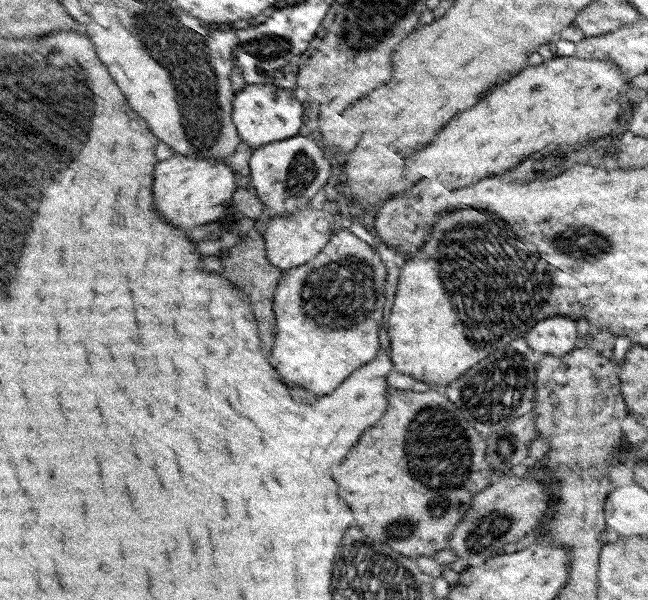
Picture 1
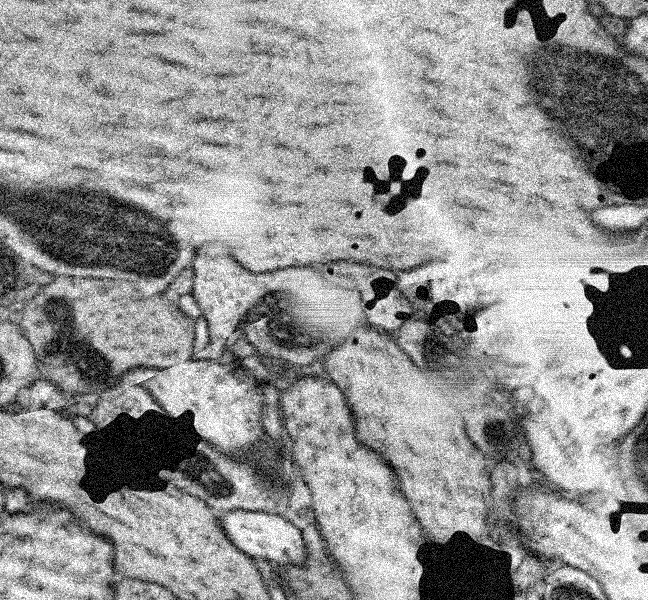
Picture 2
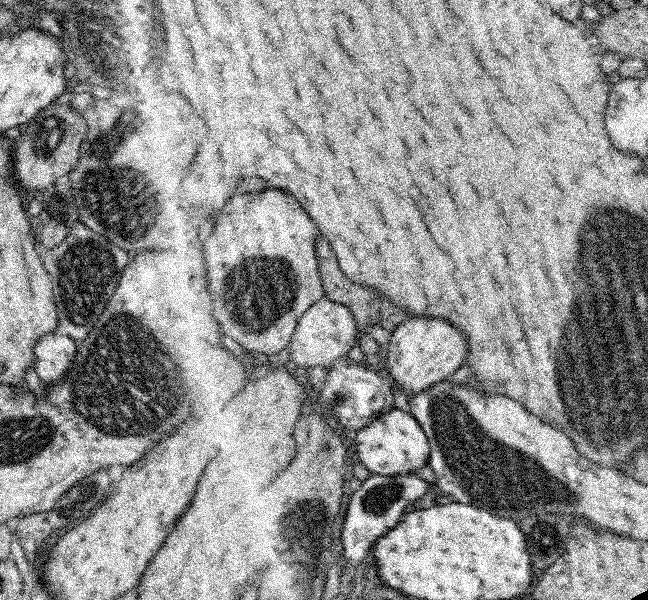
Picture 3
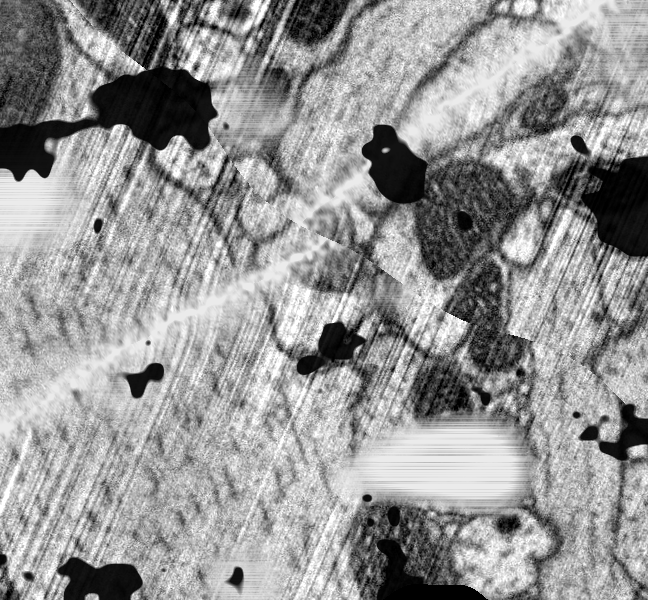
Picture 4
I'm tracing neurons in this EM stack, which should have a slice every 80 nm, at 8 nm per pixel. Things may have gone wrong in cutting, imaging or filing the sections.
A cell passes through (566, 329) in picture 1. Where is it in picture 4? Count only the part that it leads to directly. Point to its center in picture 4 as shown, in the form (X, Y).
(522, 242)

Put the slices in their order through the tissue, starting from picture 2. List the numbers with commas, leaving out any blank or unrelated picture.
2, 4, 3, 1

